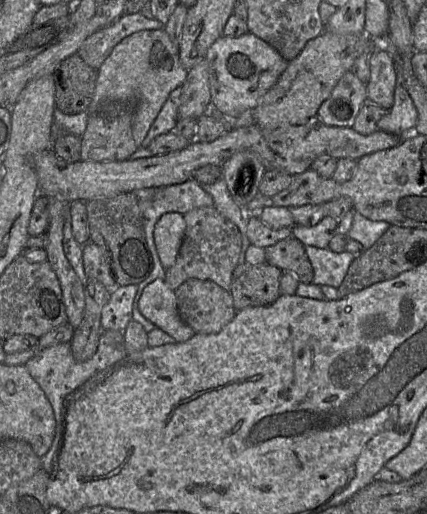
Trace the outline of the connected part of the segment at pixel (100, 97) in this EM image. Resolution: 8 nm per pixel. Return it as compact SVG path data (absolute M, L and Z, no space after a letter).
M164 28L135 32L121 40L98 69L95 90L87 112L96 113L103 104L135 102L132 134L136 144L140 147L168 96L177 87L182 87L187 74L188 70L180 62L179 46L171 41Z

